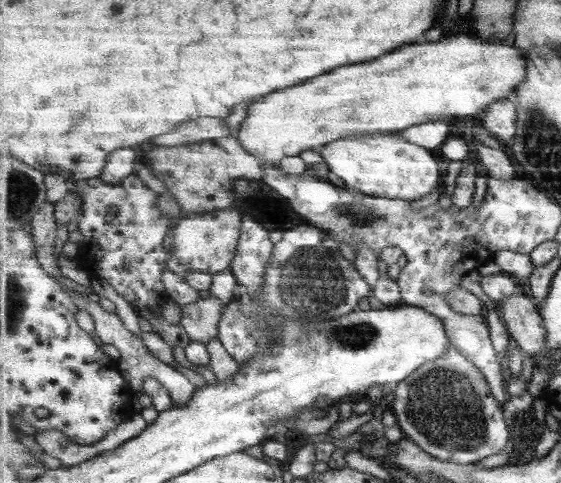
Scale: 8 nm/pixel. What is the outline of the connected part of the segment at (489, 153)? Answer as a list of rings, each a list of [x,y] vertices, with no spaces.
[[[478,143],[477,153],[479,165],[487,168],[490,177],[504,181],[512,181],[521,177],[514,161],[502,148],[496,149]]]

